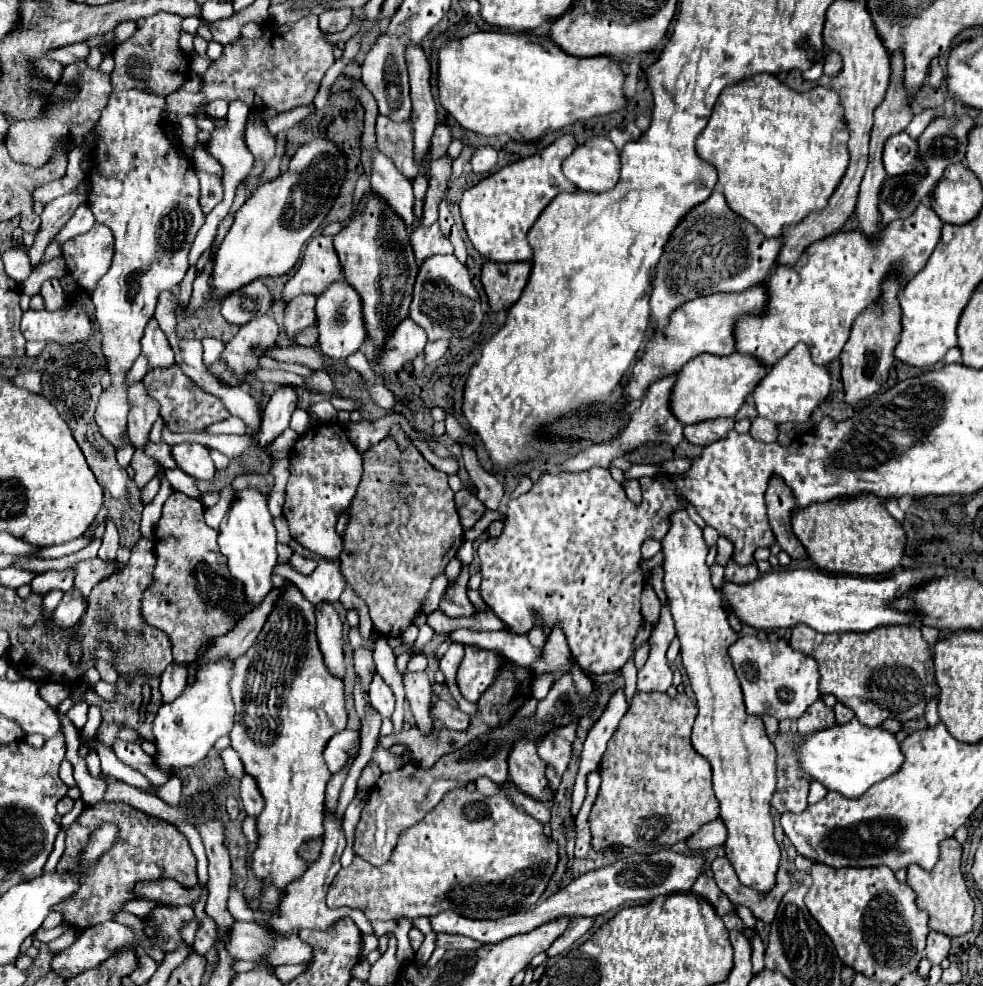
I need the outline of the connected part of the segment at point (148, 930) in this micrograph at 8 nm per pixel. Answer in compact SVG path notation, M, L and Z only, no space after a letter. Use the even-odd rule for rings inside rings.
M155 906L145 918L141 918L143 936L165 954L173 952L185 944L181 930L193 918L195 912L191 906Z

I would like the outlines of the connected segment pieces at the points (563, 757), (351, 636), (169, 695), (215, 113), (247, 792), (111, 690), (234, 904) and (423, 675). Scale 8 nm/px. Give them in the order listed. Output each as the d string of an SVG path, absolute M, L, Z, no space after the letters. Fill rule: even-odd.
M559 726L537 740L539 758L553 766L555 772L565 772L571 758L571 744L575 740L575 726Z
M351 627L348 631L348 639L351 644L351 646L355 648L359 648L361 646L369 646L371 650L374 649L374 641L373 642L365 642L359 633L359 630L357 627Z
M169 664L161 676L161 696L163 702L173 702L173 698L177 698L177 694L181 694L181 690L185 690L187 686L187 670L177 666L177 664Z
M213 100L209 106L205 106L207 114L213 118L225 118L227 116L227 102L225 100Z
M245 774L241 778L241 800L243 800L243 808L249 816L261 814L261 810L265 806L261 790L257 790L257 782L253 782L253 778L249 774Z
M99 680L95 686L93 686L93 690L101 696L101 698L105 698L105 700L115 700L115 692L117 692L117 686L113 684L107 684L107 682L103 682L103 680Z
M231 888L231 894L229 894L229 912L241 922L255 920L255 912L247 906L247 900L243 898L243 894L235 892L233 888Z
M405 672L403 674L403 684L405 684L405 696L411 704L413 716L417 720L417 726L423 734L429 734L433 720L429 716L429 706L431 706L431 680L427 672Z

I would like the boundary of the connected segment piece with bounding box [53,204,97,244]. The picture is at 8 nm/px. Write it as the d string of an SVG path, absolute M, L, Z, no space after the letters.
M81 204L81 206L75 210L71 222L67 222L67 224L61 228L59 234L57 234L57 238L53 238L53 244L63 244L63 242L67 242L67 240L73 238L73 236L91 230L91 228L95 226L95 222L97 222L97 220L93 218L93 212L89 210L89 206L87 206L87 204Z

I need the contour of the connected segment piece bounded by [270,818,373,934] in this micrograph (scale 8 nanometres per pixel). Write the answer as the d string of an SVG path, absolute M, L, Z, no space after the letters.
M329 818L325 822L325 840L323 840L321 856L319 856L319 860L313 866L309 866L305 870L305 874L301 878L293 880L293 884L287 886L287 892L281 898L281 904L279 904L279 914L273 916L273 920L270 920L270 924L275 930L281 930L281 934L293 934L293 932L301 932L301 930L327 930L335 920L339 920L343 916L351 916L355 920L357 928L363 934L371 934L373 932L371 922L359 910L353 910L353 908L331 910L331 908L325 906L327 888L329 888L331 880L335 878L335 874L341 870L339 858L341 858L343 850L345 850L345 834L343 834L341 826L335 822L335 818Z

